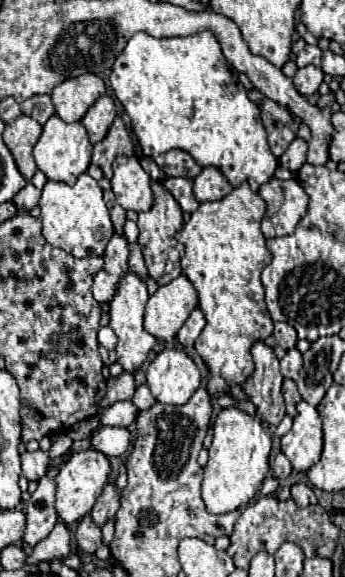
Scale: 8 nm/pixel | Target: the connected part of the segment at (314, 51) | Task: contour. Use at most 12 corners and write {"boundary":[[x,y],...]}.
{"boundary":[[305,45],[297,55],[297,67],[321,65],[321,49]]}

